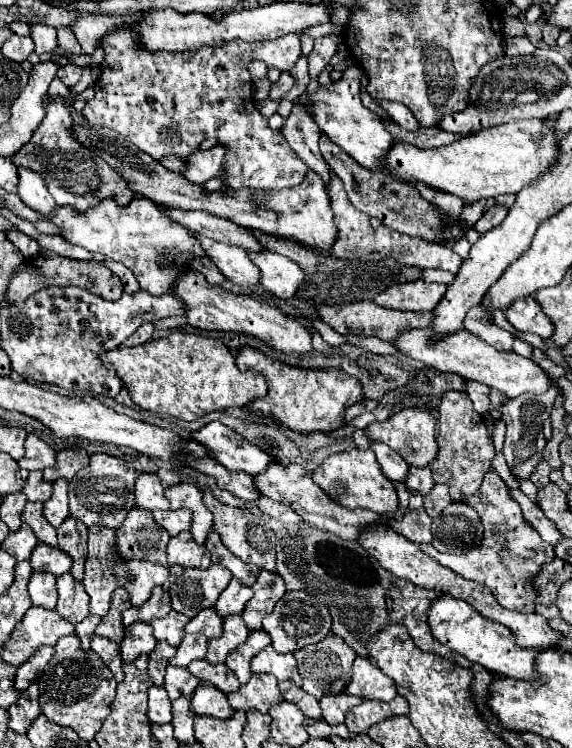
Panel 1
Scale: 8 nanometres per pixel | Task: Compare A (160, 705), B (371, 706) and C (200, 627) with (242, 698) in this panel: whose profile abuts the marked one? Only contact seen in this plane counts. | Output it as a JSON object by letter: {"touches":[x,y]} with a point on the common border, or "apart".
{"A":"apart","B":"apart","C":"apart"}

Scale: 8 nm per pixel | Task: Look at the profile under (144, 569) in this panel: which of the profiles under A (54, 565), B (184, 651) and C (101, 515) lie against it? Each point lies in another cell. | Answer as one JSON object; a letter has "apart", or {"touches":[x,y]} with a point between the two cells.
{"A":"apart","B":"apart","C":"apart"}

